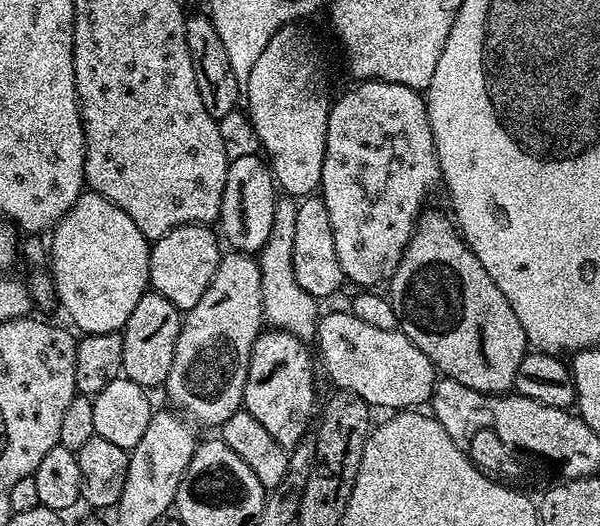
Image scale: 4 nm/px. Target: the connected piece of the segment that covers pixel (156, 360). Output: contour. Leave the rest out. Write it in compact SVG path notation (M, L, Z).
M147 290L140 298L140 302L136 302L136 310L132 310L132 318L128 318L125 328L121 334L124 338L124 362L122 370L125 379L136 382L142 388L153 390L154 387L165 385L168 378L168 370L172 370L172 354L176 354L176 338L182 329L183 313L178 311L176 306L172 306L172 302L168 302L168 298L164 298L160 293Z

